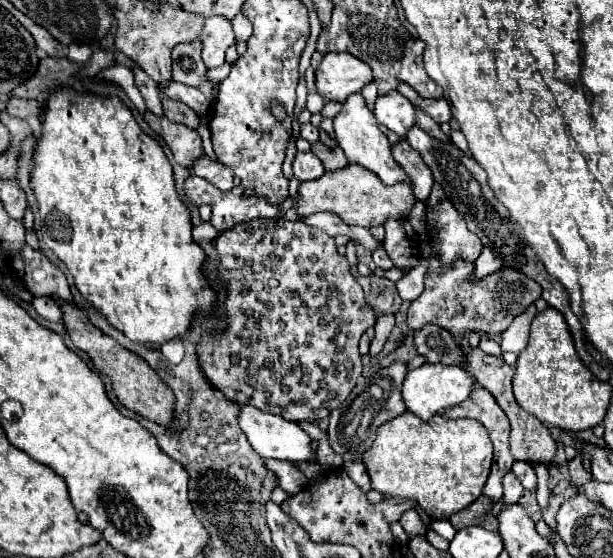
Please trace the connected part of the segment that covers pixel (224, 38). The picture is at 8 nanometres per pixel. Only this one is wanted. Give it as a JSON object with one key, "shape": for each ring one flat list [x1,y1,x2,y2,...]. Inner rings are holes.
{"shape":[[211,16,205,20,203,28,203,62,207,68,217,68,225,64,225,52,235,44,231,20,225,16]]}

